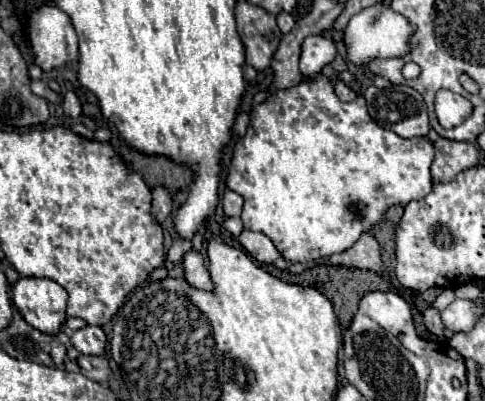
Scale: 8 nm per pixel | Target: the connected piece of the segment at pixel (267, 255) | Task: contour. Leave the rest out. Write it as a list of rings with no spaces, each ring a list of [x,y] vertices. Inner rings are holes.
[[[243,230],[241,236],[237,238],[239,244],[249,252],[251,258],[255,258],[261,264],[273,264],[281,254],[277,252],[275,244],[263,234],[263,232],[253,232],[253,230]]]

